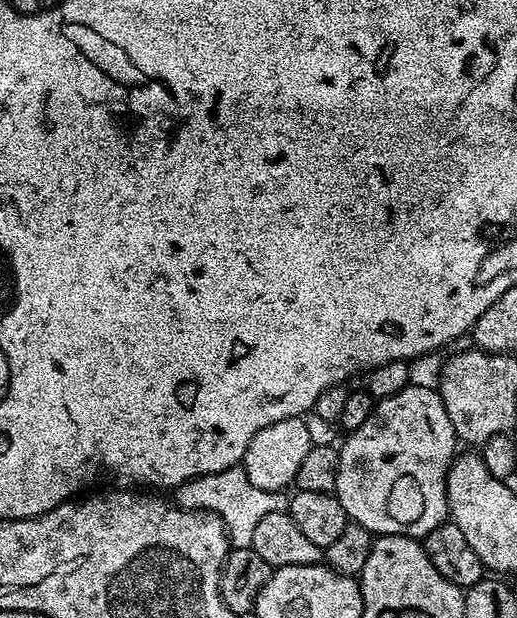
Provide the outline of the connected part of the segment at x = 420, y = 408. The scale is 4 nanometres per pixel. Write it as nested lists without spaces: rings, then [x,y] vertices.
[[[410,385],[391,397],[378,399],[374,402],[371,417],[367,417],[359,429],[344,436],[337,452],[339,477],[335,494],[339,505],[343,505],[346,516],[356,526],[365,528],[374,536],[406,535],[409,539],[424,540],[426,535],[449,519],[445,486],[449,466],[458,451],[459,440],[451,425],[451,417],[447,417],[447,409],[443,409],[440,390]]]

